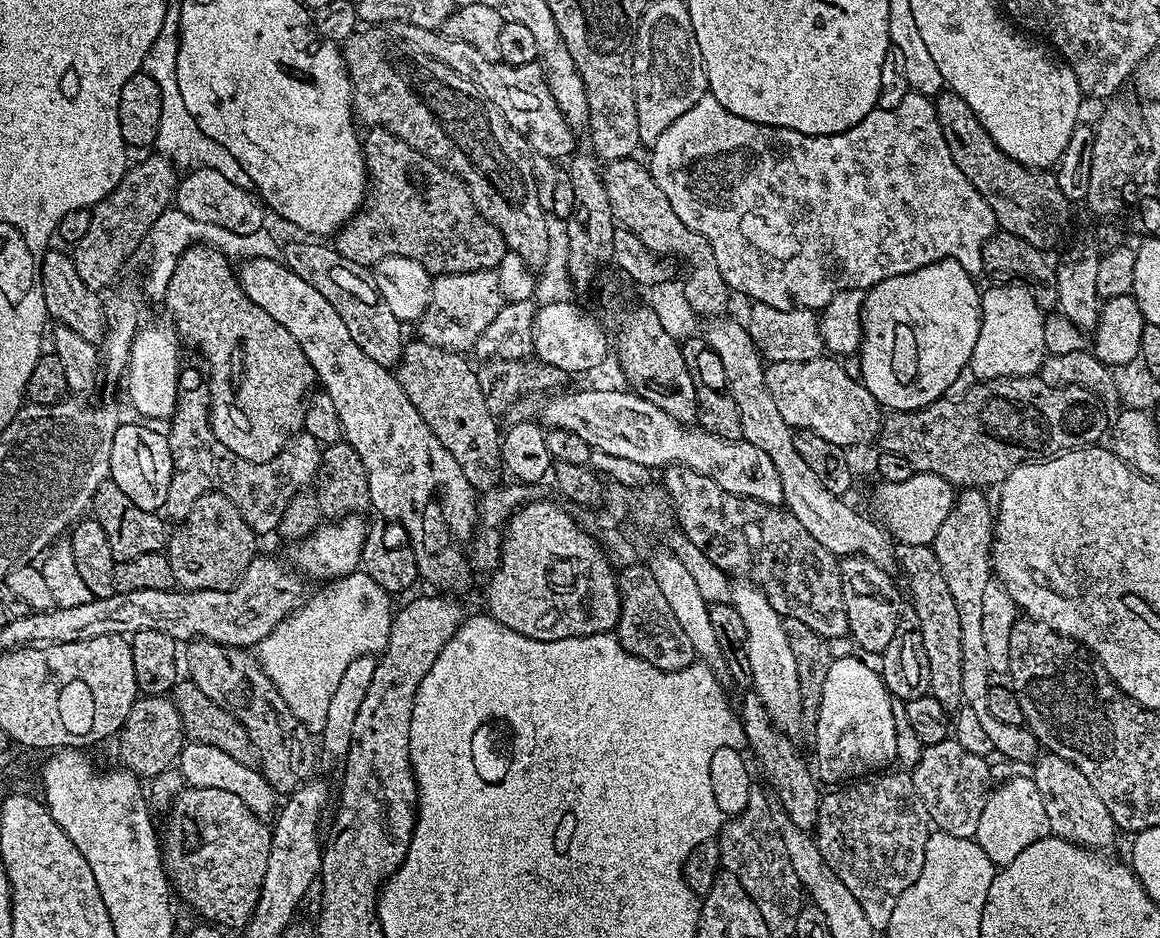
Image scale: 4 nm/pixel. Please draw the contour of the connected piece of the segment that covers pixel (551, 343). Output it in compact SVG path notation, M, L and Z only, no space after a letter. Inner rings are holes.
M573 301L551 303L536 309L536 331L534 333L534 356L543 364L558 366L558 370L566 370L570 374L576 372L592 372L604 359L610 356L610 337L599 319L594 320L583 312Z

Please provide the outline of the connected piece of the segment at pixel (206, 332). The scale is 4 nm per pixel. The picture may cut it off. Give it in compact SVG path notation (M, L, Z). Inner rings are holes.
M187 248L174 266L174 274L170 278L163 303L168 304L168 312L172 315L170 323L177 337L185 345L193 344L208 363L208 413L218 442L234 450L238 458L261 464L274 459L288 445L289 440L303 429L308 399L318 381L302 346L294 342L290 330L274 322L274 318L270 318L262 306L254 306L254 302L250 302L242 290L239 275L228 264L231 264L229 257L216 248Z

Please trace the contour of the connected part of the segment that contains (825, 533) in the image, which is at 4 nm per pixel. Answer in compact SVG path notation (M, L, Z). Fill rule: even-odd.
M716 318L711 321L706 335L707 347L714 353L716 359L720 361L720 372L723 375L726 391L734 398L734 406L738 406L738 414L742 417L742 437L749 440L758 450L763 450L770 457L770 462L774 462L774 470L778 470L778 478L782 482L782 494L784 495L783 507L802 522L802 527L813 536L814 542L819 542L821 546L826 546L826 550L833 552L838 558L845 556L863 556L866 560L873 560L879 567L885 570L891 569L894 564L894 550L885 529L879 523L867 520L864 516L859 516L850 505L847 499L838 497L822 482L818 482L814 470L806 466L802 454L794 450L794 430L782 418L782 413L778 411L778 405L774 398L770 398L770 390L764 384L765 361L760 352L756 349L755 343L748 336L747 327L736 320L724 320L725 318Z

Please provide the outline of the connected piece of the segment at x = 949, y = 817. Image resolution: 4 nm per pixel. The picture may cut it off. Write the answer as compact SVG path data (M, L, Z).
M954 738L925 745L919 762L910 773L935 829L954 837L975 837L992 791L992 772L988 763L985 757L964 750Z

